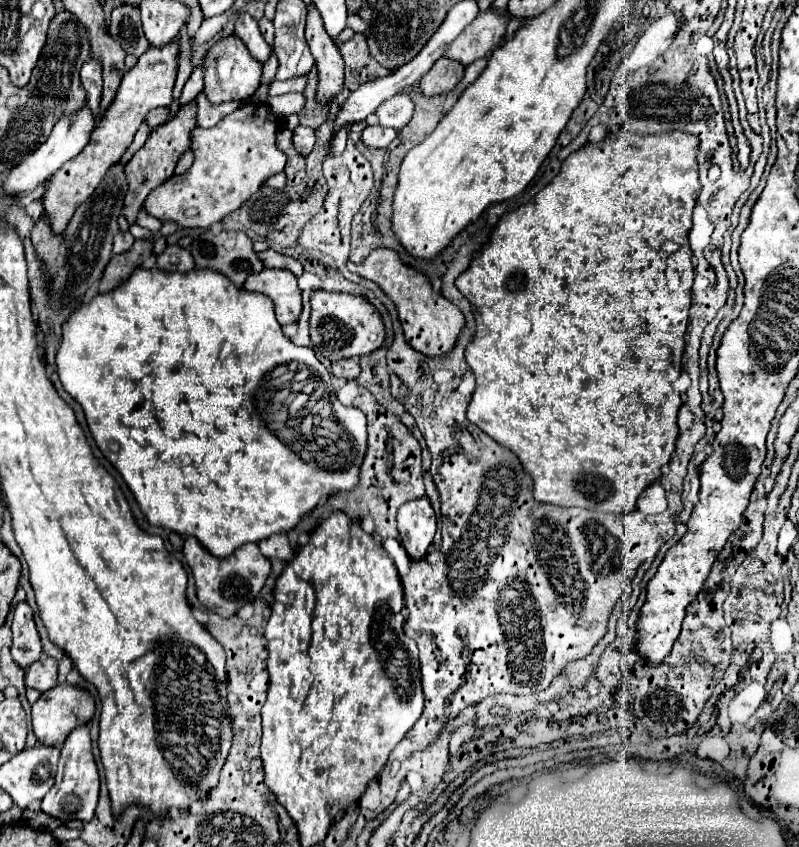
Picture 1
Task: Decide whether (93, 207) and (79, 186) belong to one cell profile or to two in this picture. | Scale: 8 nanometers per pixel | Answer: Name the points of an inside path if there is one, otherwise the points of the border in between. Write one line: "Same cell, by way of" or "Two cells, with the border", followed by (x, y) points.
Two cells, with the border (64, 234), (64, 230), (68, 227), (69, 221), (74, 217), (76, 210), (90, 196), (93, 196), (96, 188), (102, 183), (106, 172), (113, 165)

